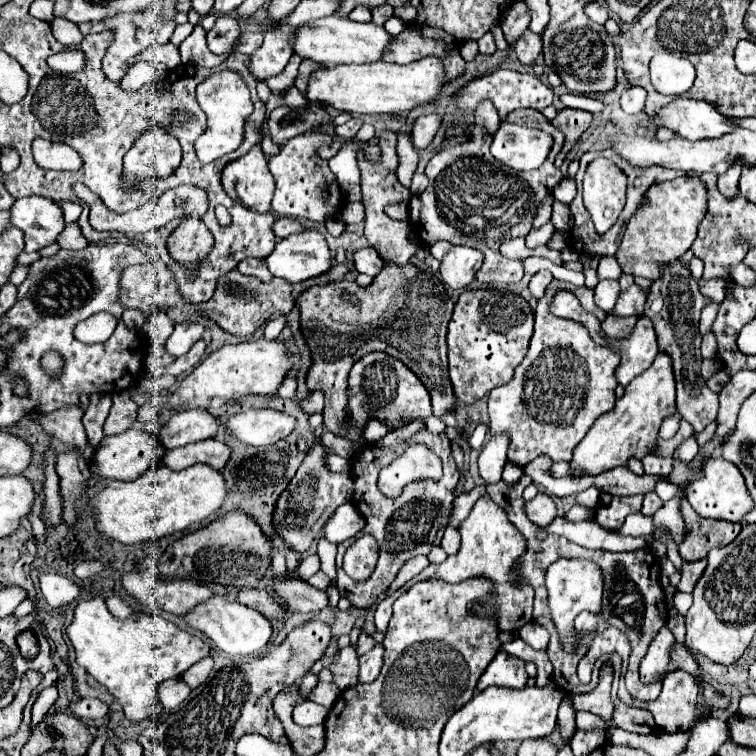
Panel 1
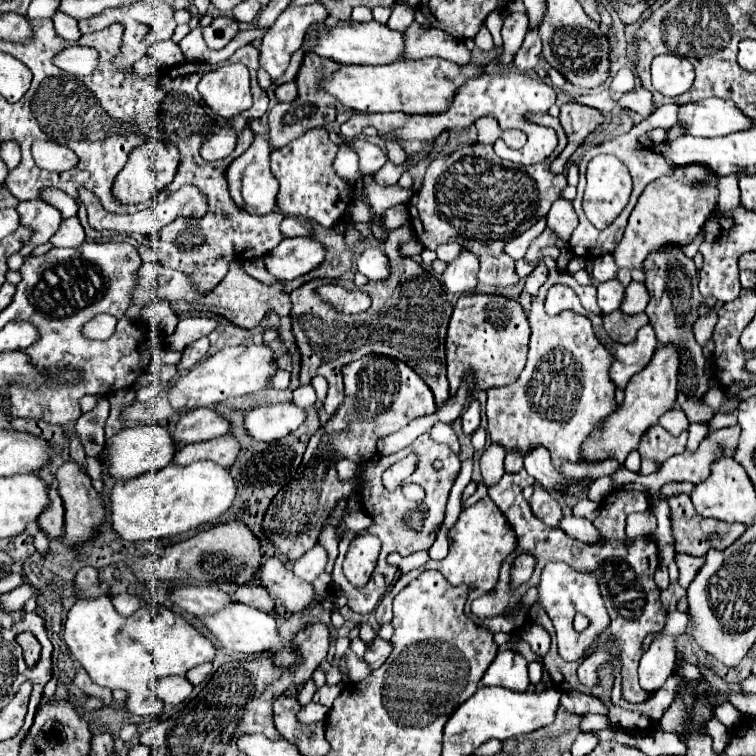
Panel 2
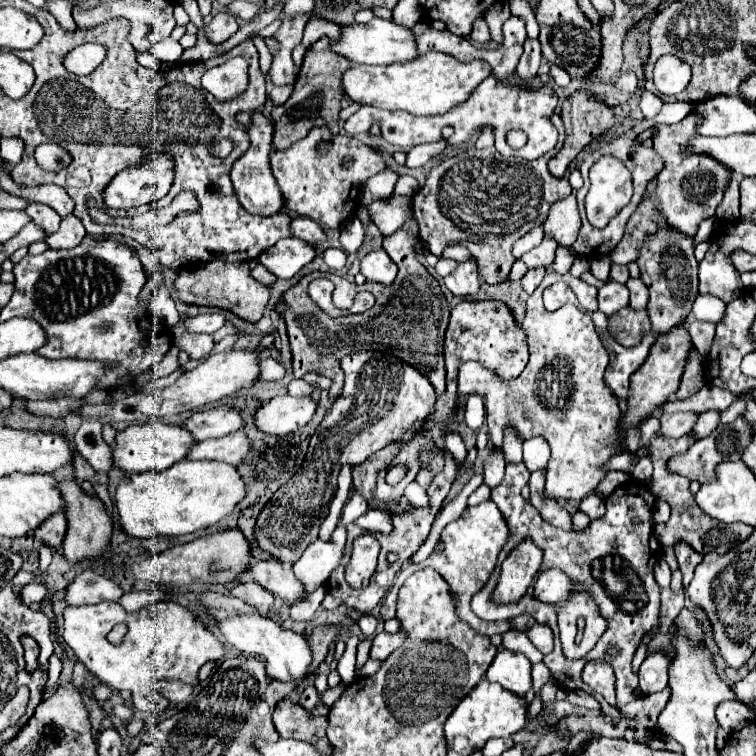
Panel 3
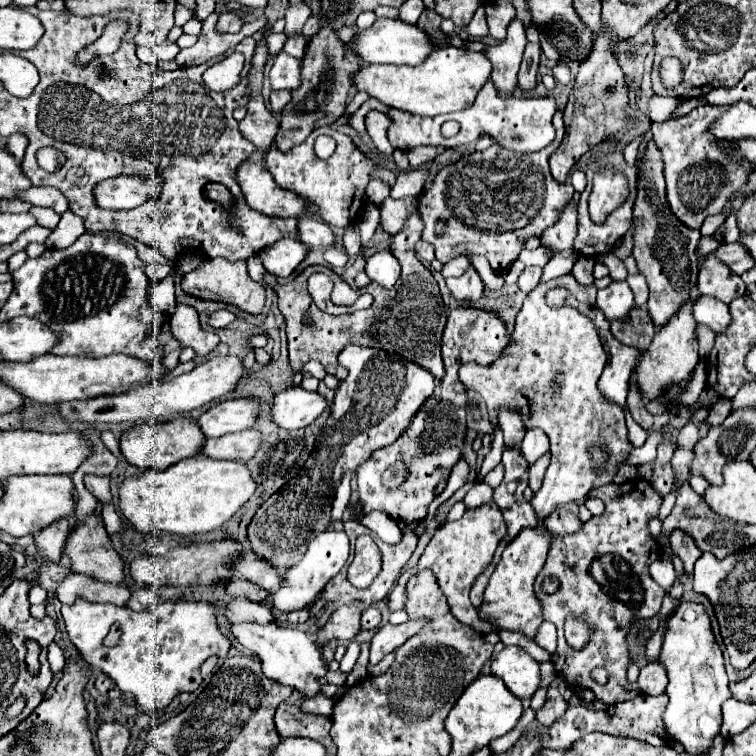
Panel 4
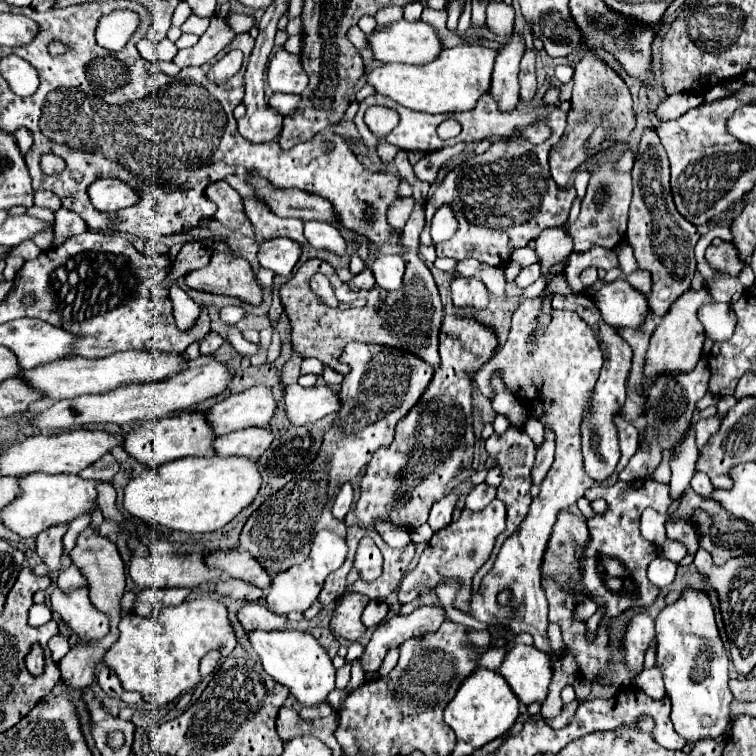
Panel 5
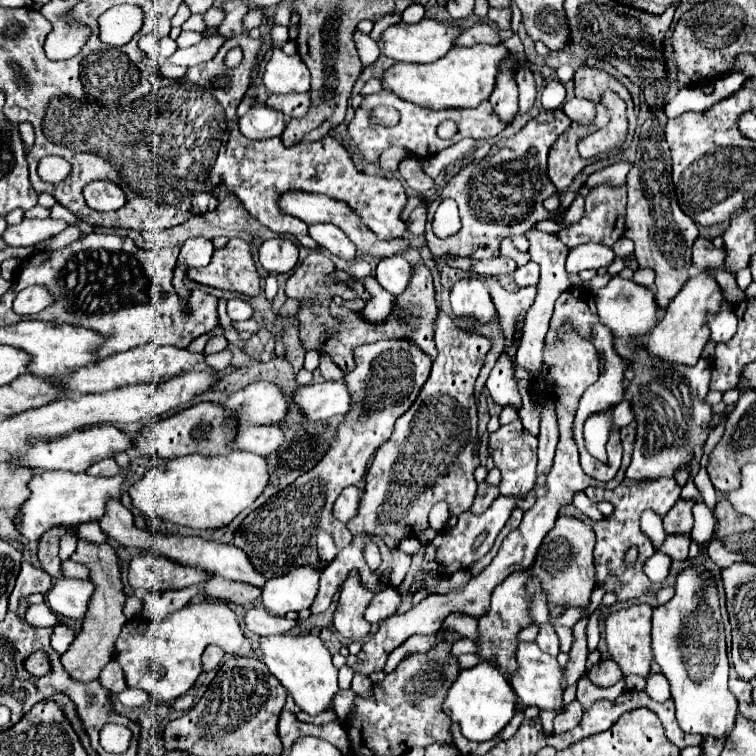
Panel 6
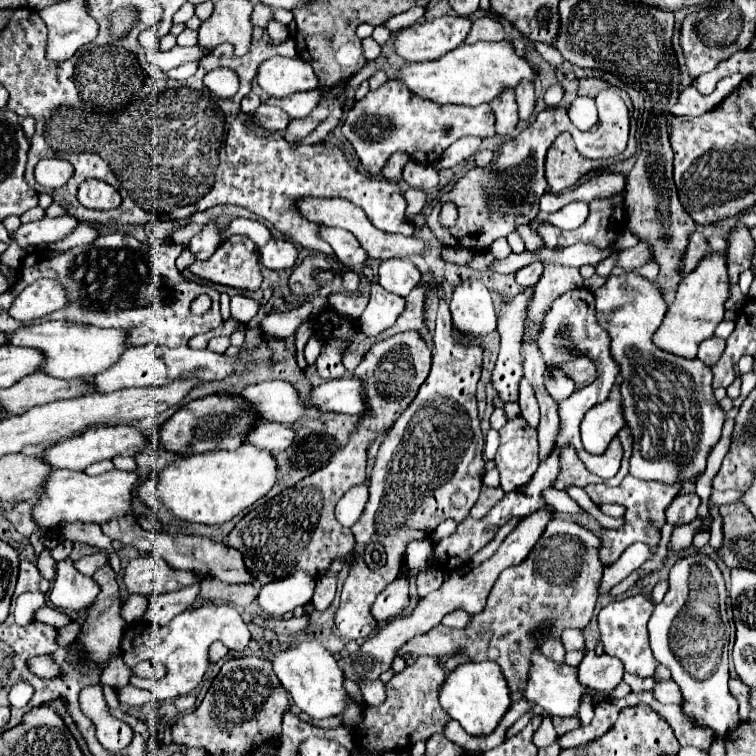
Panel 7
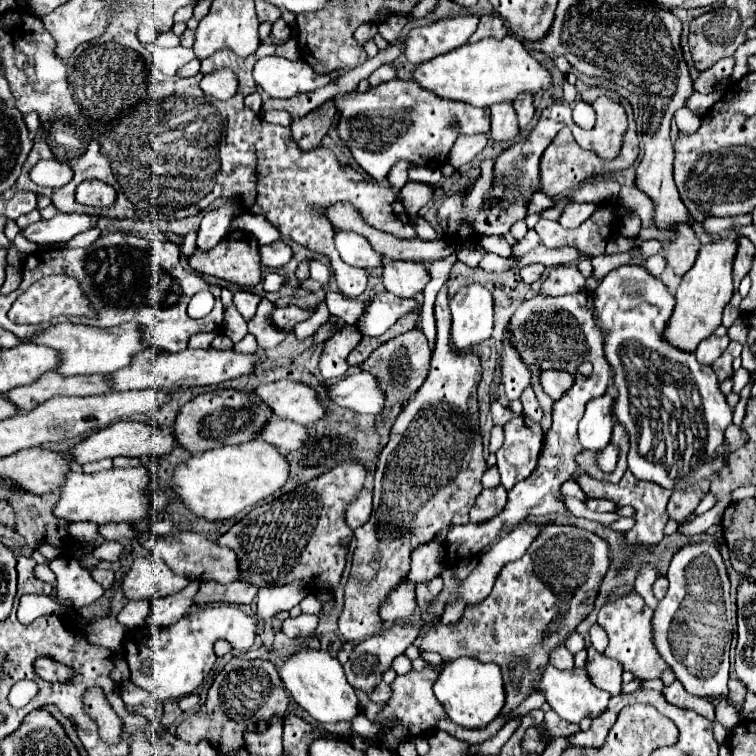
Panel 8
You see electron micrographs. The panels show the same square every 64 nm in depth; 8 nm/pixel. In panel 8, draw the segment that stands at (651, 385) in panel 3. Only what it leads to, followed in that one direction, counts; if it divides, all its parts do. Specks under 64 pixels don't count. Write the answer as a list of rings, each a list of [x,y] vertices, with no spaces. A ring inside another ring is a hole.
[[[734,236],[728,238],[714,238],[710,244],[704,244],[698,250],[698,258],[690,272],[682,276],[682,282],[676,292],[676,312],[672,314],[672,320],[664,332],[664,338],[670,344],[676,344],[676,348],[684,348],[688,352],[694,352],[696,346],[712,336],[712,332],[720,326],[722,310],[730,302],[734,288],[732,288],[732,264],[738,252],[738,242]]]

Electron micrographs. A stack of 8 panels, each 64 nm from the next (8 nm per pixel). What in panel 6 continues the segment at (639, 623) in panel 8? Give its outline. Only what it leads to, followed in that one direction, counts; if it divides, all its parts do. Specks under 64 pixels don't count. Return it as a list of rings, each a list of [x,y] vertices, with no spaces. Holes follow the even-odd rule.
[[[634,604],[630,608],[614,610],[606,618],[604,632],[606,632],[608,654],[620,664],[624,676],[638,674],[646,678],[650,674],[650,666],[654,664],[654,656],[650,650],[650,618],[652,618],[650,604]]]

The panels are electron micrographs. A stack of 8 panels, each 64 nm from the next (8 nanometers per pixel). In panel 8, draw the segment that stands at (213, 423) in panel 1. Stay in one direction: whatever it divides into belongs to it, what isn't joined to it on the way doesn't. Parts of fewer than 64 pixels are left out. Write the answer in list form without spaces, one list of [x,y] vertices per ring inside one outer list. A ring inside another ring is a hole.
[[[278,380],[266,386],[258,386],[256,394],[274,408],[278,418],[292,420],[304,426],[316,424],[328,412],[322,406],[316,390],[302,382],[292,380]]]

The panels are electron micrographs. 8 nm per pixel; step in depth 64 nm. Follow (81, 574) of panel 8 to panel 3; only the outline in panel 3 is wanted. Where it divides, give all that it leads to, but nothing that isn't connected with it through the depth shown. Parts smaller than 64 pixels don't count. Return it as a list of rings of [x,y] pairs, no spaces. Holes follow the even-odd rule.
[[[166,600],[166,602],[158,602],[152,604],[148,608],[142,608],[138,612],[128,612],[124,618],[124,624],[128,626],[126,636],[122,638],[122,642],[118,646],[112,646],[106,640],[106,634],[110,632],[112,624],[120,622],[120,604],[116,602],[104,602],[104,604],[94,604],[94,606],[76,606],[76,608],[66,608],[64,610],[64,640],[68,642],[68,646],[74,650],[76,658],[104,684],[108,684],[110,688],[116,690],[128,690],[132,692],[132,702],[136,710],[142,712],[162,712],[168,708],[168,700],[156,692],[152,688],[154,682],[160,680],[178,680],[190,686],[198,686],[198,670],[202,664],[206,664],[208,660],[218,660],[224,656],[224,644],[204,626],[204,622],[186,606]]]

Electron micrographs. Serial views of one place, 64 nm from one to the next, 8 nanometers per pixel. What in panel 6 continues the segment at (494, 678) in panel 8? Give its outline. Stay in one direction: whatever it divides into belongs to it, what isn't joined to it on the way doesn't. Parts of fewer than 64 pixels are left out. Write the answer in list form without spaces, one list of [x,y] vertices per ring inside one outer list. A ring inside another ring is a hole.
[[[480,662],[458,674],[456,682],[450,686],[444,698],[442,710],[452,718],[452,722],[460,724],[462,734],[468,740],[484,742],[494,738],[512,720],[514,706],[516,706],[516,694],[512,692],[502,672],[490,662]]]

